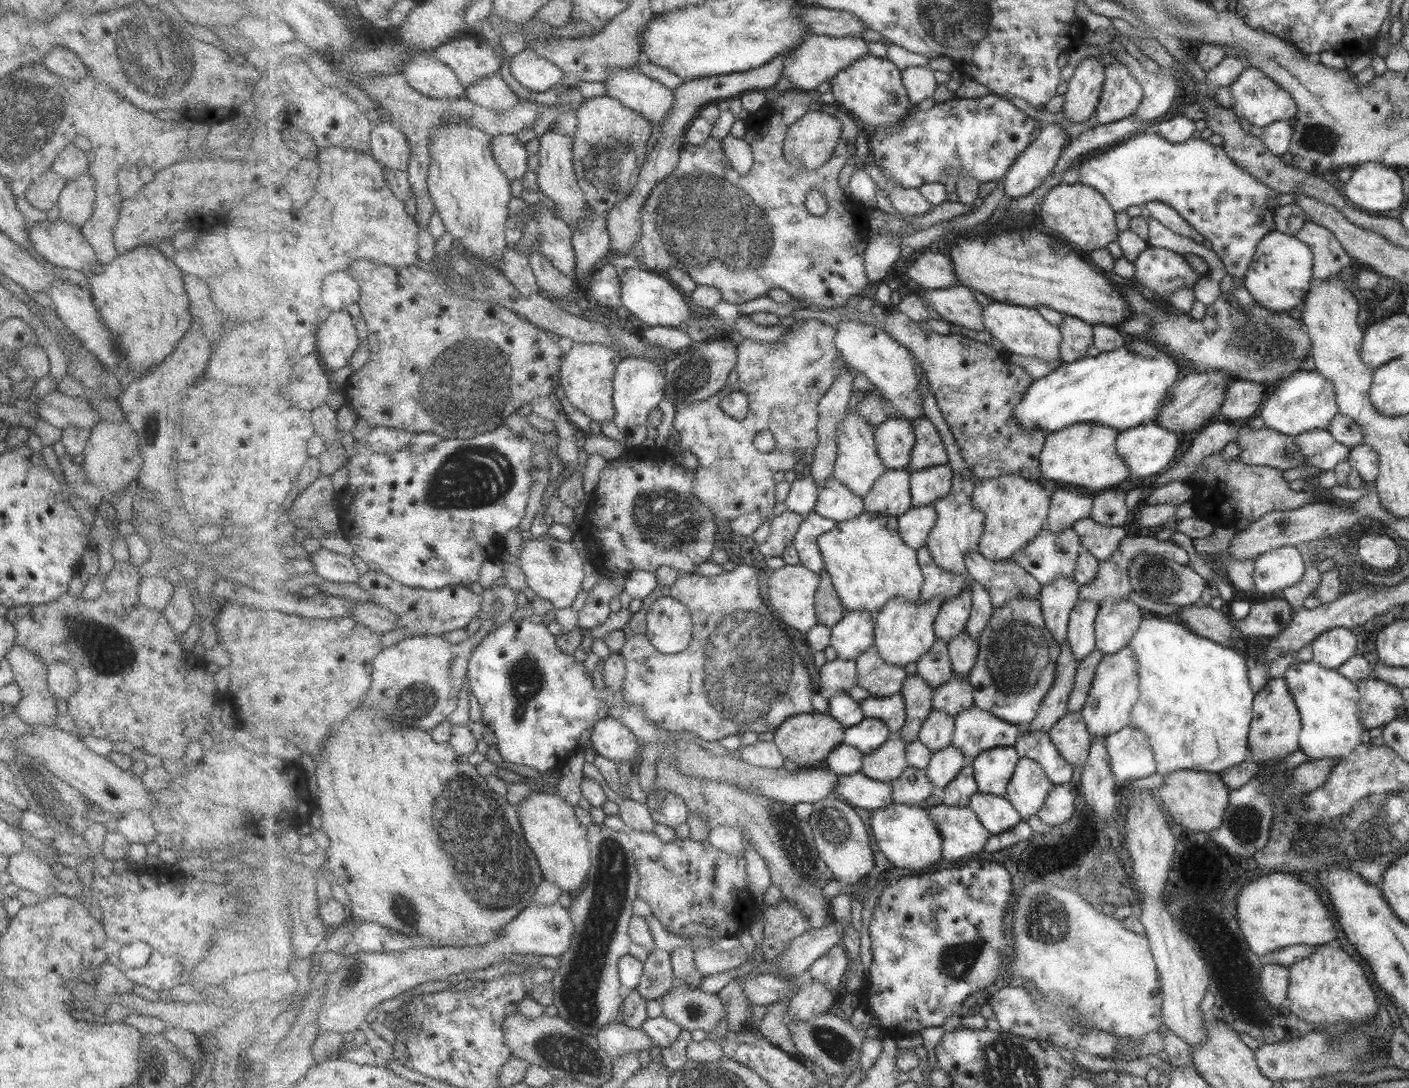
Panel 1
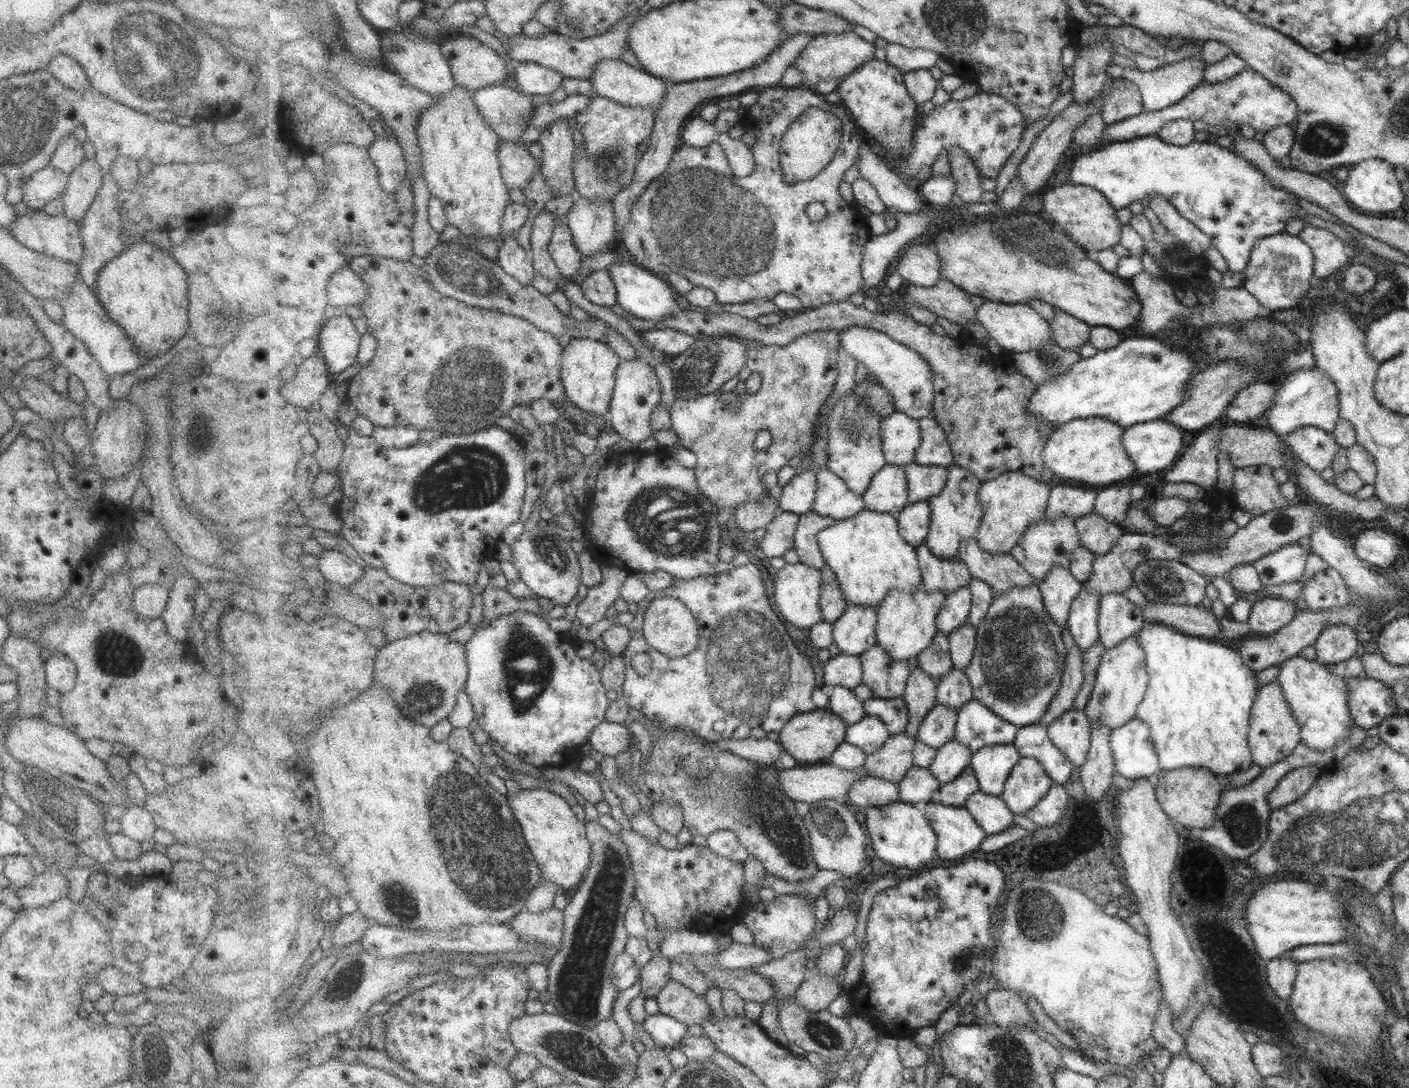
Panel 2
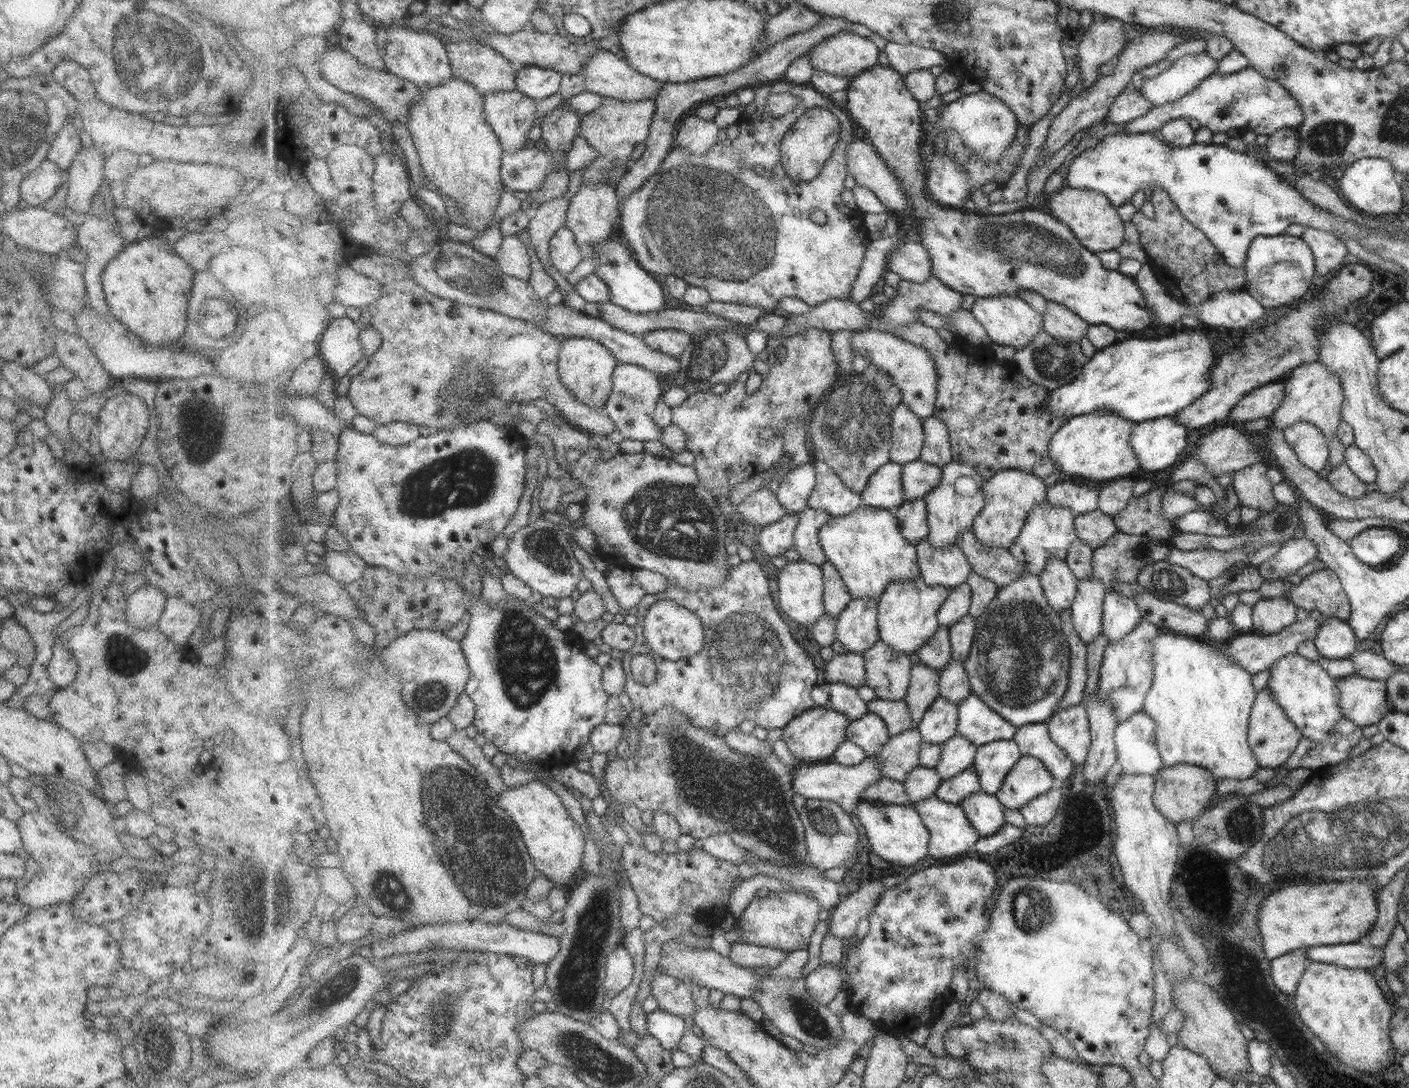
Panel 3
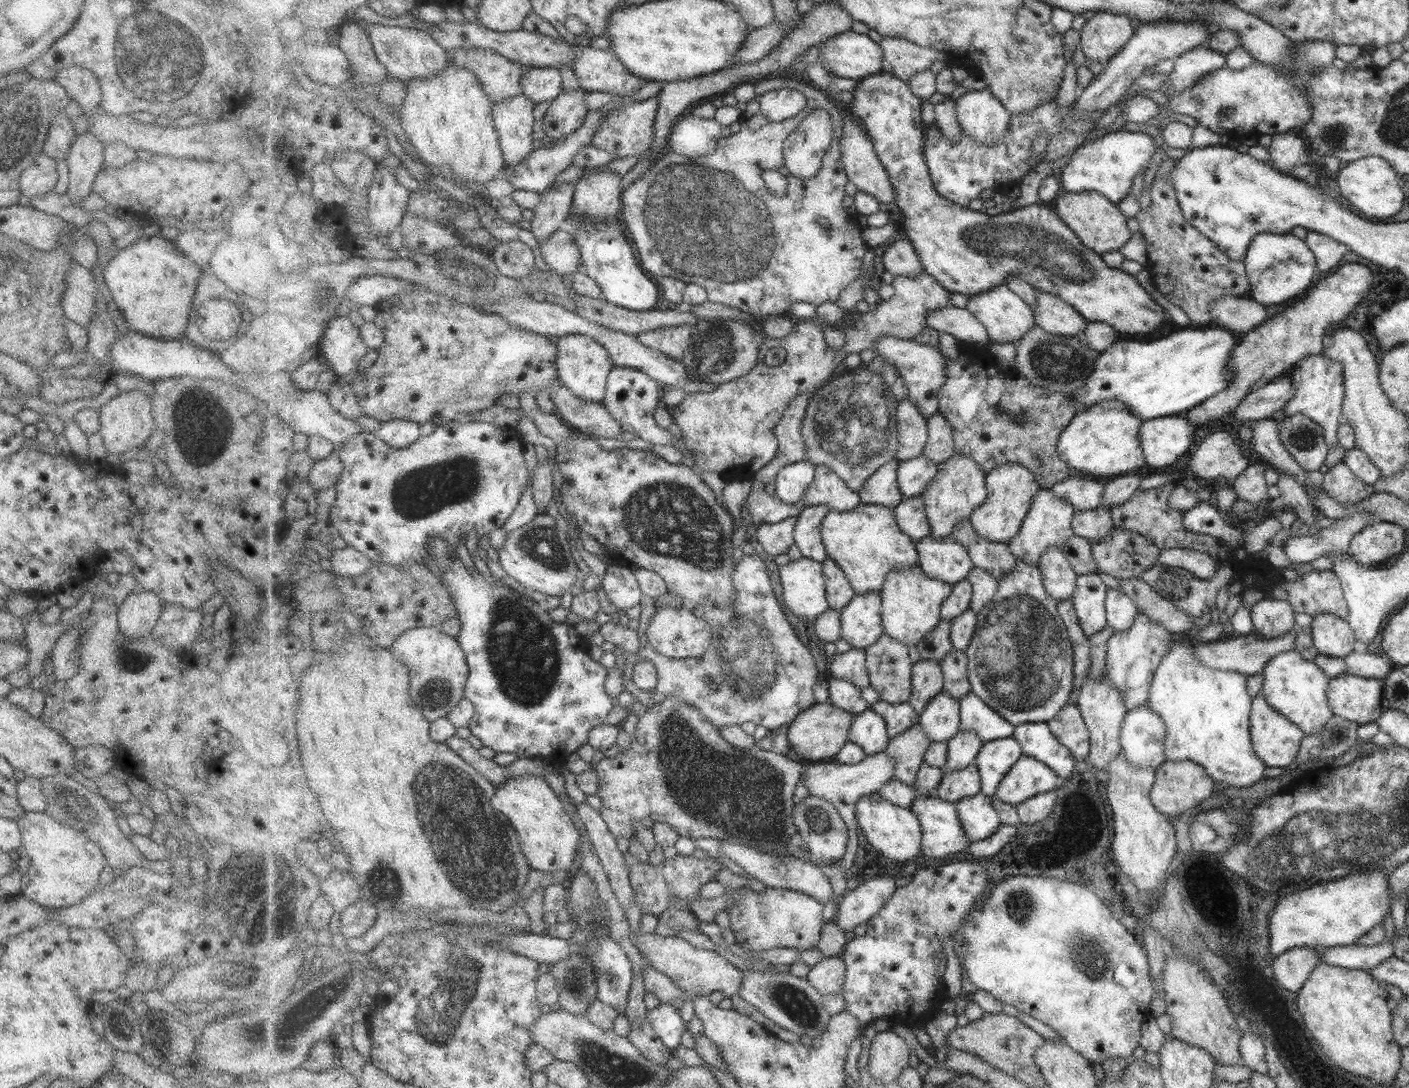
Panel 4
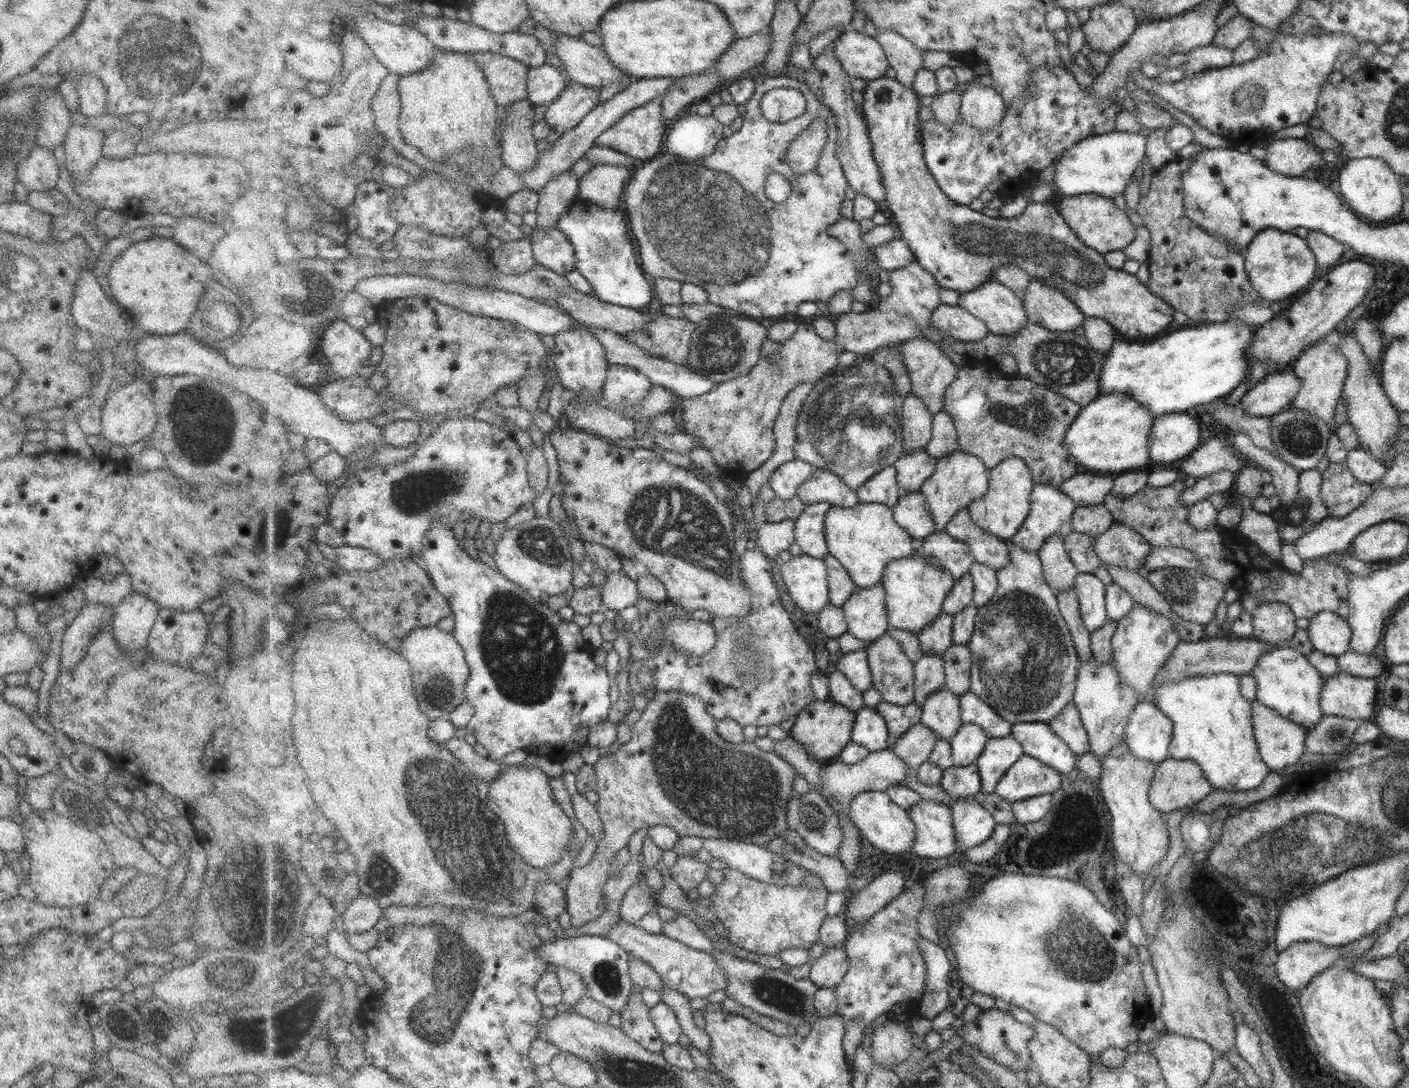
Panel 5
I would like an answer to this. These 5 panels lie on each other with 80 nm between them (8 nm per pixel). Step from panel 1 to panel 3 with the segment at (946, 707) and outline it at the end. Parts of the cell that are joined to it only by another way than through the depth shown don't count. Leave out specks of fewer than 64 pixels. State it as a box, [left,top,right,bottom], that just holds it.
[941,658,973,704]

